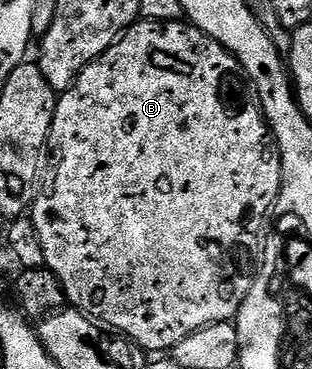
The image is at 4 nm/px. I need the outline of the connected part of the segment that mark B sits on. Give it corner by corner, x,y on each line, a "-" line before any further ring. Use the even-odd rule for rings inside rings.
136,21
120,35
100,59
95,59
75,78
75,84
58,96
51,122
49,152
55,162
51,192
40,190
29,218
37,225
41,249
45,249
45,267
58,277
66,302
76,311
106,325
112,332
131,340
144,352
170,352
189,333
214,323
234,320
251,288
252,276
235,267
231,250
243,238
247,215
260,217
272,210
278,199
283,174
279,146
263,115
252,88
237,60
217,41
210,39
190,22
153,23

